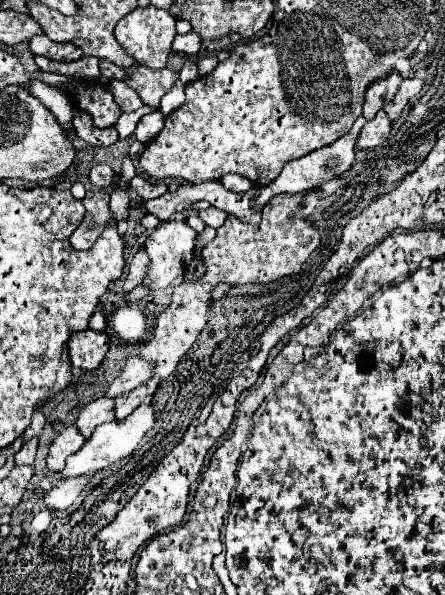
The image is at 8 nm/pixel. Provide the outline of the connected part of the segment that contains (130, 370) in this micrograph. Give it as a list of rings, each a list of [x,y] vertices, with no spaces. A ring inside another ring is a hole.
[[[133,357],[131,363],[127,363],[123,367],[123,371],[111,381],[109,389],[107,389],[107,397],[117,397],[121,393],[127,393],[143,383],[147,383],[151,379],[151,363],[147,363],[145,359],[139,359],[139,357]]]

